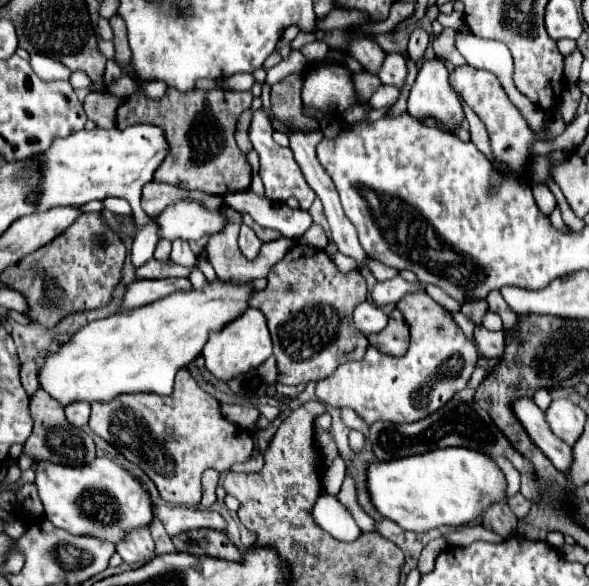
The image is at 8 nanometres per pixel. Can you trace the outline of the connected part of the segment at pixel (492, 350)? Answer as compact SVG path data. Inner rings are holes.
M483 326L475 328L475 340L477 340L477 350L483 356L489 358L499 358L503 354L503 346L505 346L505 332L491 332Z

